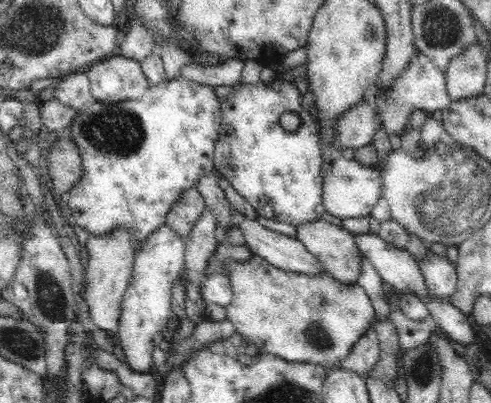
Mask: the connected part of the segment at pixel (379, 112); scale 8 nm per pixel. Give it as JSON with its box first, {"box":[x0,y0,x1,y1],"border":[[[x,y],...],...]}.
{"box":[374,47,453,135],"border":[[[416,47],[407,63],[408,69],[404,69],[393,79],[390,90],[378,90],[374,95],[374,109],[378,122],[388,135],[404,135],[410,123],[410,115],[416,109],[431,115],[438,109],[446,109],[453,102],[447,92],[445,72],[437,69],[420,48]]]}

